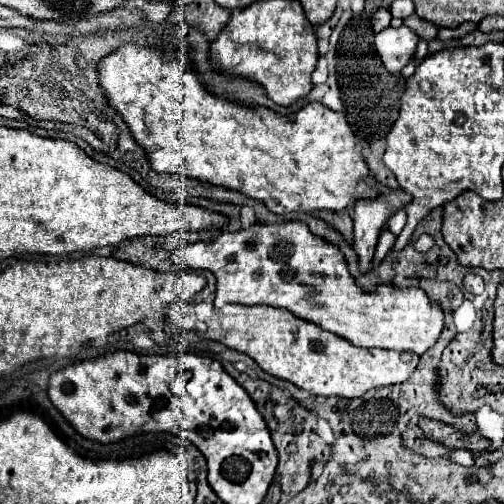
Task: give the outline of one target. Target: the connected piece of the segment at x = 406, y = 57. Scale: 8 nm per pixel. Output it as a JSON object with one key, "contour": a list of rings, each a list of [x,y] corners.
{"contour":[[[387,27],[375,35],[375,49],[389,73],[399,73],[415,55],[419,37],[409,27]]]}

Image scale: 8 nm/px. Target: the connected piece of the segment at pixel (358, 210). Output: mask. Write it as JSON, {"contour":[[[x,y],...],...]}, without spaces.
{"contour":[[[383,189],[383,193],[373,201],[359,201],[353,209],[353,249],[359,255],[359,271],[367,273],[375,255],[379,231],[385,227],[387,219],[411,203],[411,195],[405,191]]]}

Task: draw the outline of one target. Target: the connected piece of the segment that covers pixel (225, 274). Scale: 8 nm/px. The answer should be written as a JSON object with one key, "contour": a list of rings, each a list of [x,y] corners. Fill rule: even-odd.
{"contour":[[[287,221],[275,225],[255,225],[251,229],[241,231],[225,231],[213,241],[199,241],[193,245],[185,245],[171,255],[171,261],[183,269],[205,269],[217,277],[215,289],[215,307],[223,307],[225,303],[239,305],[269,305],[291,311],[295,317],[311,321],[321,329],[335,333],[357,347],[379,347],[379,349],[395,349],[395,351],[411,351],[423,355],[441,335],[443,329],[443,311],[439,305],[431,303],[431,299],[417,287],[397,289],[393,285],[379,285],[375,293],[361,291],[345,265],[341,251],[335,245],[327,245],[315,237],[309,227],[301,221]]]}

